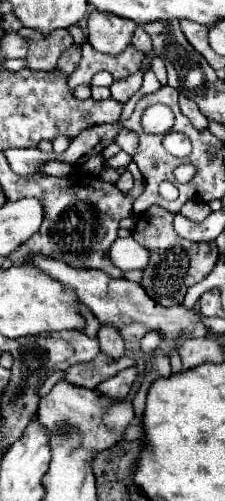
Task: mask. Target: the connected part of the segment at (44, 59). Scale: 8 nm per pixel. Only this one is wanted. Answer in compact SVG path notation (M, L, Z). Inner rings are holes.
M20 29L16 33L22 35L28 43L26 67L34 71L44 71L44 73L54 71L60 55L74 45L74 39L68 29L58 29L56 33L52 33L52 37L48 37L48 41L44 41L44 37L36 37L32 29Z

